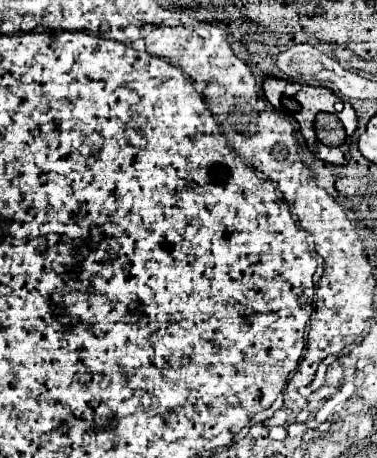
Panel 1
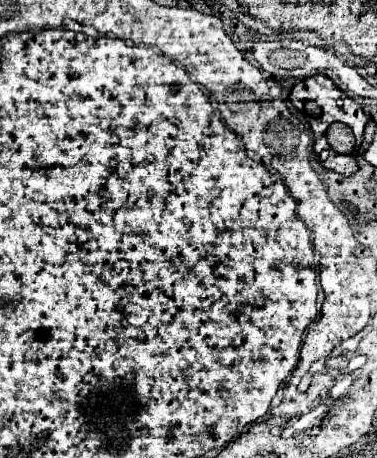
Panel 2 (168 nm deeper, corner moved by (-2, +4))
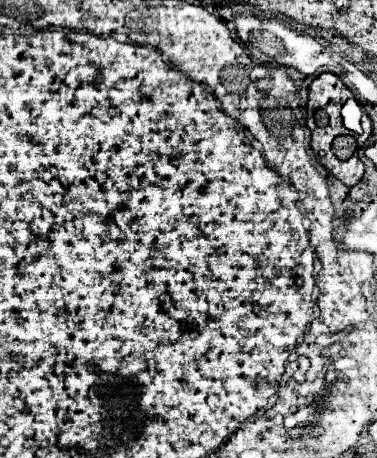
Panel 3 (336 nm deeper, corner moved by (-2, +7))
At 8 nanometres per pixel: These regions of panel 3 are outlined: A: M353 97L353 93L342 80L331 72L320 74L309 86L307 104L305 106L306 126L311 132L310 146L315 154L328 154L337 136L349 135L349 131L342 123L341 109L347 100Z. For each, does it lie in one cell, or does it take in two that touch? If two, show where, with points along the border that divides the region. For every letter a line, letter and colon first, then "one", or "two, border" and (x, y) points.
A: one

